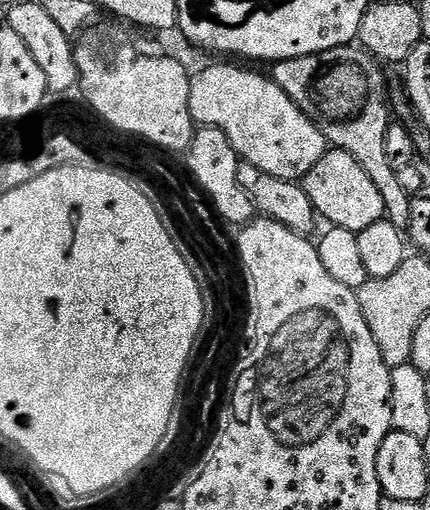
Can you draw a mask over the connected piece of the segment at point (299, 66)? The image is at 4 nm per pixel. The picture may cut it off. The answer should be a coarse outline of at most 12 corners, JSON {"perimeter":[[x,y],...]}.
{"perimeter":[[359,46],[277,60],[273,82],[350,154],[407,233],[386,159],[381,61]]}

